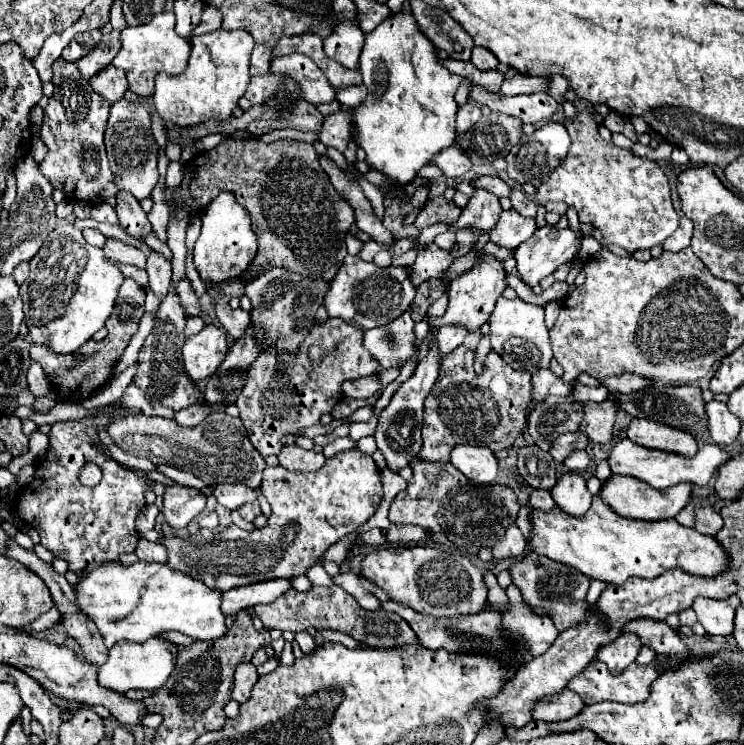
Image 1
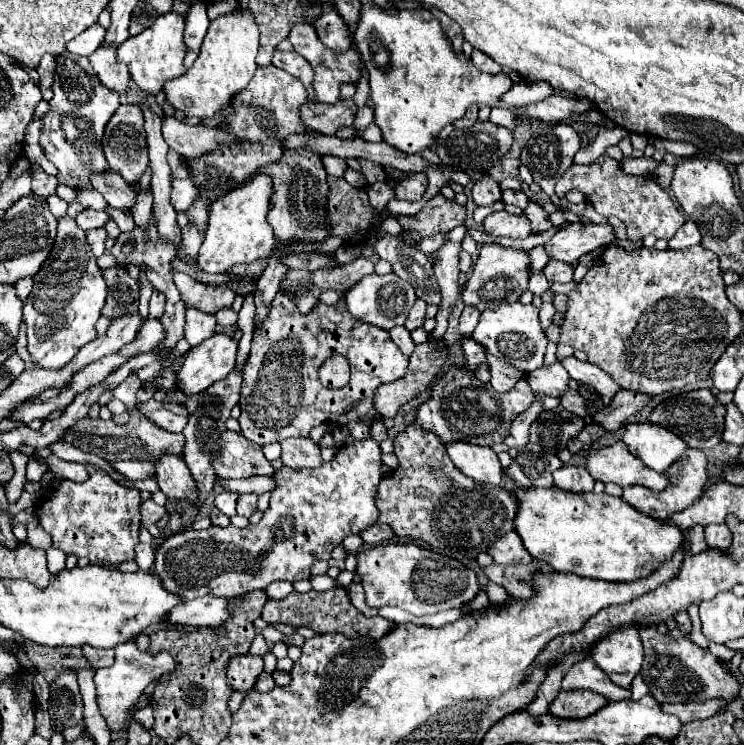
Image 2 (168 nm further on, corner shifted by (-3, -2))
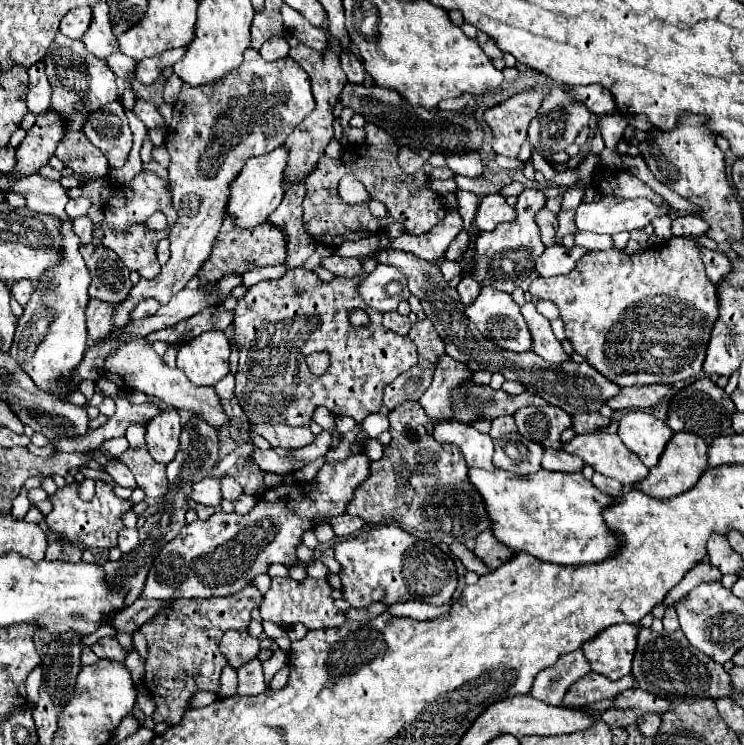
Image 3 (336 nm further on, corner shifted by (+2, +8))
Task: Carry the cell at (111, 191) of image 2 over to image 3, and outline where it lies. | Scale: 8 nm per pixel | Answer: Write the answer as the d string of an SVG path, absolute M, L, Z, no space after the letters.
M66 133L56 149L58 159L76 173L106 175L110 171L106 157L94 147L84 133Z

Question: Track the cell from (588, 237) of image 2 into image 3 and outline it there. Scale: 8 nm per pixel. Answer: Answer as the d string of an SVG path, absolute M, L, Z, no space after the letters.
M604 197L590 205L580 205L576 209L576 227L580 231L594 233L620 233L644 229L658 213L670 213L670 203L654 205L654 201L646 199L620 199L620 197Z

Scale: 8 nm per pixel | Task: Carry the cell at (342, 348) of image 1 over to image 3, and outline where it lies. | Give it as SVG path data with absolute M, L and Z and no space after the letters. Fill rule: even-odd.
M294 267L286 277L278 281L262 281L248 289L248 293L238 299L234 309L234 341L240 351L240 367L236 373L236 397L244 409L248 421L252 423L286 423L286 425L308 425L316 407L324 405L334 415L348 415L362 423L370 413L382 407L382 393L388 383L392 383L400 373L410 369L416 361L416 345L406 337L398 335L382 325L382 313L376 309L366 309L368 305L358 297L358 285L362 277L334 277L330 283L318 279L316 273L304 267ZM360 307L364 309L372 325L354 327L348 319L348 311ZM314 351L324 351L330 355L330 367L322 375L314 375L306 365L306 355Z

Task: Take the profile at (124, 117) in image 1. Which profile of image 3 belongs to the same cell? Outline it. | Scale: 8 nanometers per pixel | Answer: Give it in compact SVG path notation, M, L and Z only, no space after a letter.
M120 101L90 113L90 117L86 117L86 125L82 125L82 131L104 153L112 169L126 163L132 149L132 131Z

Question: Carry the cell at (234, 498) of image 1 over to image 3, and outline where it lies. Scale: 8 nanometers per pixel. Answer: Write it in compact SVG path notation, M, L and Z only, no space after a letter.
M204 477L202 481L194 483L192 493L190 493L190 501L200 503L200 505L212 505L218 507L222 499L220 493L220 479L212 479L212 477Z

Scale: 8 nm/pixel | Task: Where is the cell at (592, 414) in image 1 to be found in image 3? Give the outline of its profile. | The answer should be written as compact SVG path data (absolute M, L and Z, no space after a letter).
M644 385L644 387L622 387L620 395L606 401L616 411L622 409L648 409L660 403L670 391L670 385Z

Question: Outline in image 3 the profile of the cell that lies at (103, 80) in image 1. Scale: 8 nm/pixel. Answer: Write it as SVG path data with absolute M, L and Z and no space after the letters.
M102 1L102 3L94 5L92 11L94 11L94 15L92 15L90 29L84 33L82 41L90 53L104 59L104 57L118 51L118 41L112 35L112 23L108 17L108 3Z

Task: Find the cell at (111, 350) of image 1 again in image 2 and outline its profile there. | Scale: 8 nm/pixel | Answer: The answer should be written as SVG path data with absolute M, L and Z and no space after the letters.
M105 269L103 277L109 285L107 303L103 307L103 315L113 319L119 319L123 315L137 313L139 305L139 285L125 269Z

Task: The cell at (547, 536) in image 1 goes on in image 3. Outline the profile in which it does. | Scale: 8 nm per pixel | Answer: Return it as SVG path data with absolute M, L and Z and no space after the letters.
M468 469L470 483L486 501L486 513L492 523L492 535L514 551L526 551L532 557L558 565L598 563L614 555L620 541L608 531L602 509L614 499L600 493L582 473L538 471L532 475L516 475L494 469Z

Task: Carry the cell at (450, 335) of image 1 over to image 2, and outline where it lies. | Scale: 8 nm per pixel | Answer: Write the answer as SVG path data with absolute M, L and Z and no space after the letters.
M465 307L463 309L461 319L459 319L459 333L461 333L461 337L473 333L473 329L477 325L477 319L479 319L479 311L477 309L473 309L473 307Z

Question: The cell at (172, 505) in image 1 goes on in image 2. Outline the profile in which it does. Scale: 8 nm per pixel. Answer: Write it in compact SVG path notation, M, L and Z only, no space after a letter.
M165 455L155 465L157 465L157 483L169 501L179 503L187 499L187 503L197 505L199 489L195 487L195 479L191 479L191 473L187 471L187 465L183 463L181 457Z

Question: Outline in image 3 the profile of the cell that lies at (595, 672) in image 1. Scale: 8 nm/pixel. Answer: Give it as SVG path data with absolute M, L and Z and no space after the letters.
M580 649L566 653L550 669L542 669L542 673L538 673L530 695L534 699L546 701L548 705L560 707L570 685L580 677L584 677L588 671L590 671L590 665Z

